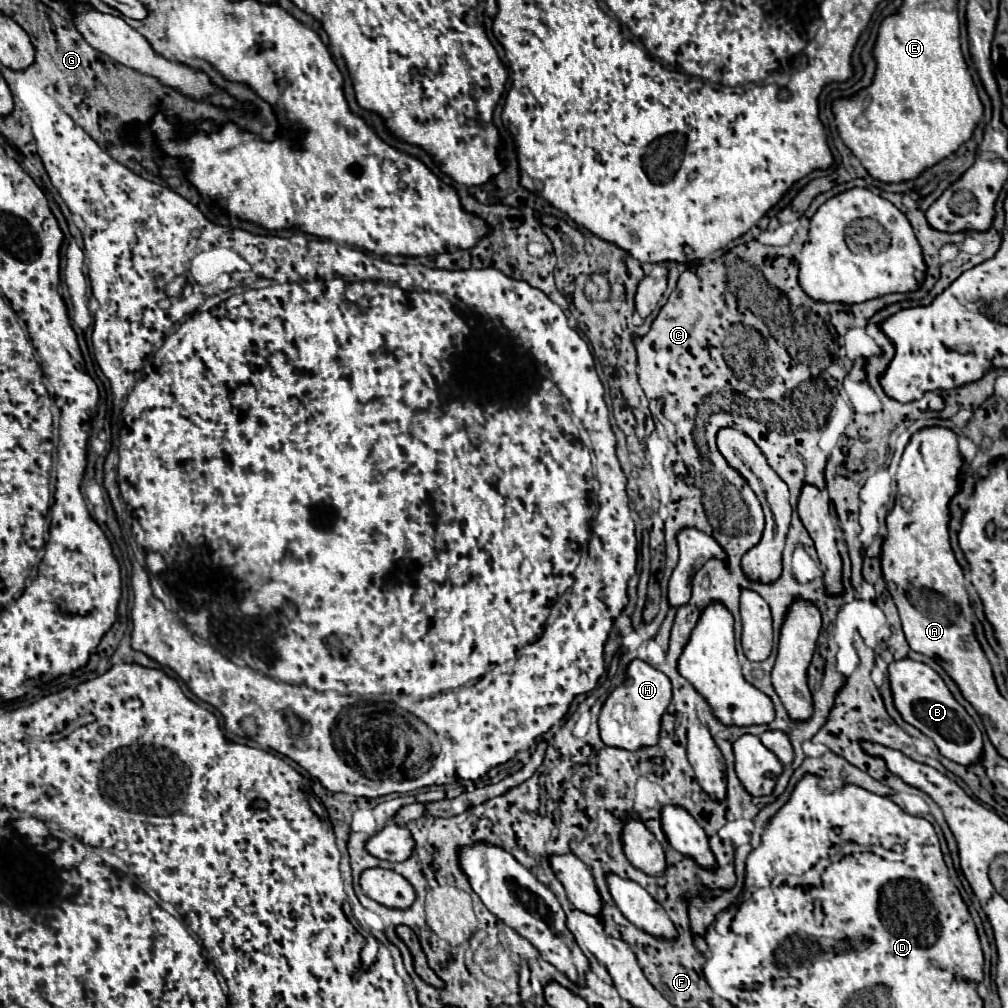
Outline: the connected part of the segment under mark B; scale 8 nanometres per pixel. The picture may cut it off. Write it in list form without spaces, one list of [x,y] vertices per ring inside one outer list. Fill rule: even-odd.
[[[897,660],[889,664],[889,686],[893,694],[893,704],[901,718],[929,736],[939,752],[957,762],[957,764],[973,764],[981,758],[983,740],[981,730],[973,722],[973,718],[965,712],[965,708],[951,696],[943,678],[923,662],[915,660]]]

